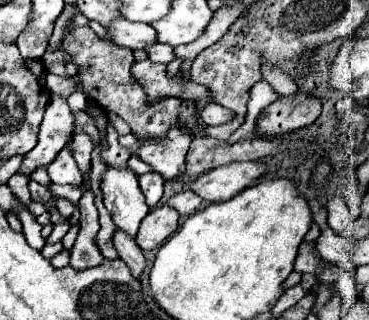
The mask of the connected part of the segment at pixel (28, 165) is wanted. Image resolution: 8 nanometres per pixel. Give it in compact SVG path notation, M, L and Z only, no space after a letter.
M52 94L40 126L38 144L34 150L26 154L18 172L30 176L30 172L36 170L38 166L48 166L54 160L54 156L68 144L72 132L74 132L74 120L66 100L62 100L62 96Z

